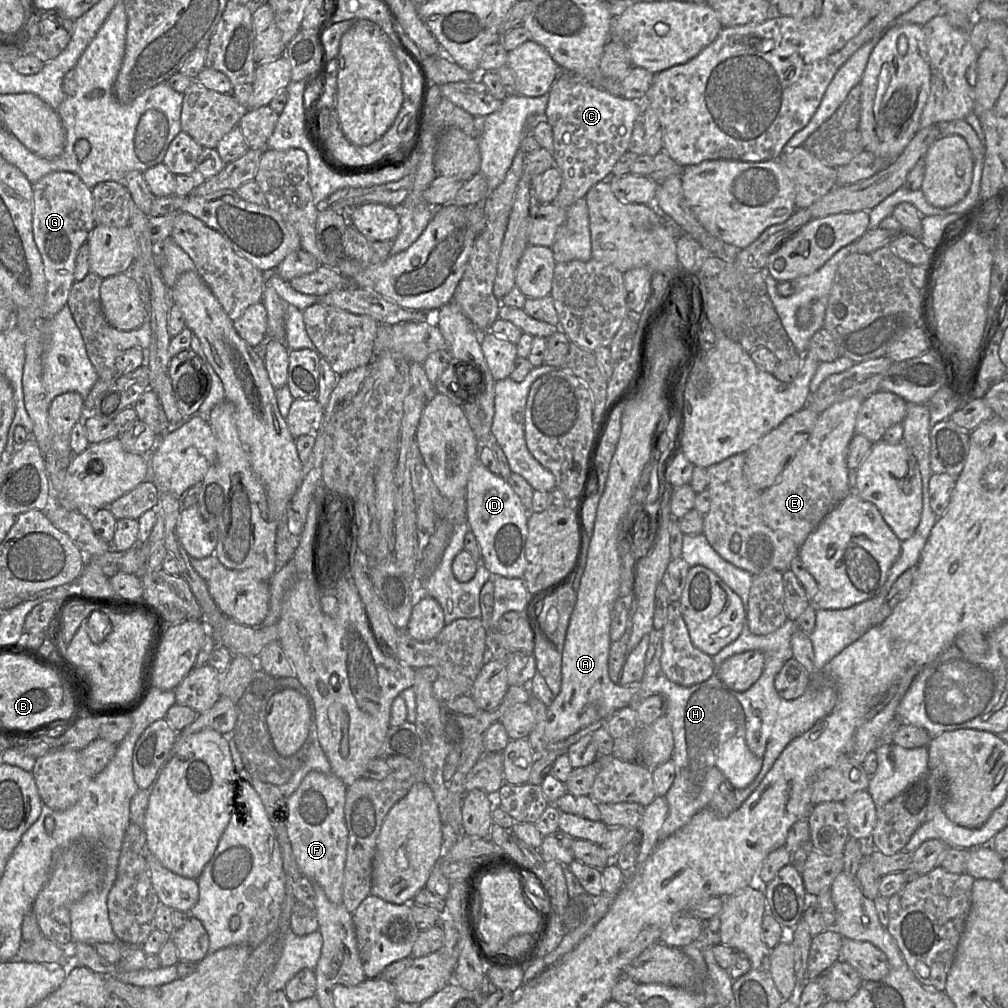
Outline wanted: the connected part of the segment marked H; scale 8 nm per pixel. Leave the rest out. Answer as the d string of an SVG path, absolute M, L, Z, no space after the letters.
M787 619L784 625L774 633L758 636L752 634L747 623L745 623L740 636L712 657L715 667L718 668L728 658L748 651L759 651L764 655L764 668L760 678L744 692L737 692L728 688L716 674L702 683L688 687L671 682L662 672L660 665L663 649L662 640L658 640L658 644L655 645L656 650L651 662L647 663L645 660L639 700L644 700L655 694L665 698L666 709L664 715L670 721L674 738L671 760L675 765L675 779L664 795L669 811L659 833L659 842L686 825L696 813L703 809L709 809L722 817L726 817L737 810L758 787L785 747L834 709L838 701L837 687L831 676L822 671L818 671L811 676L809 688L795 700L783 699L775 689L775 677L784 664L793 658L791 638L797 629L796 622Z

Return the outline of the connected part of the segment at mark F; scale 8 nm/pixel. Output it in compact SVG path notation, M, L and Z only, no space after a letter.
M309 772L298 789L287 798L287 831L292 852L303 876L319 884L327 898L334 904L343 904L343 878L347 856L348 829L344 806L347 786L333 773Z

